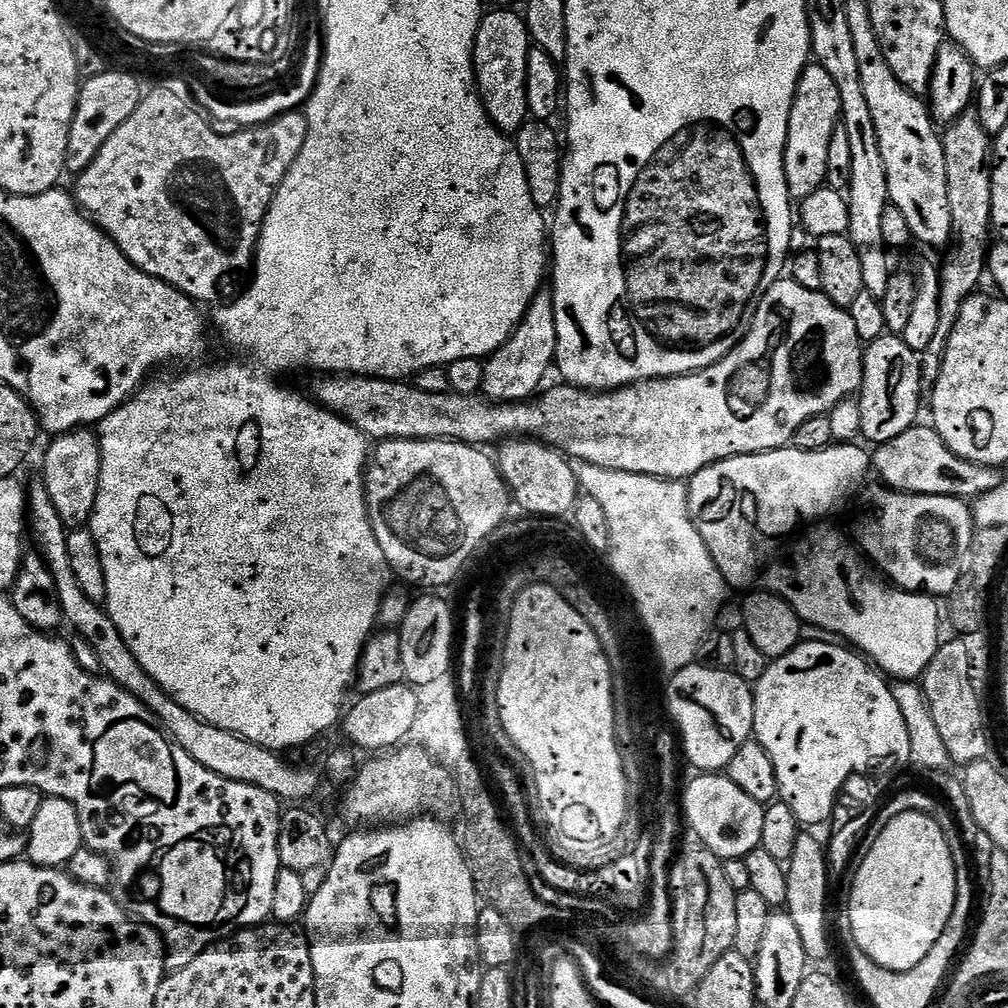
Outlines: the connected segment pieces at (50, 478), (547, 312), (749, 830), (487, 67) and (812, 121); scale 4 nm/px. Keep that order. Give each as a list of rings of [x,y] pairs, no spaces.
[[[78,428],[74,432],[59,433],[53,440],[56,441],[44,452],[42,483],[46,486],[50,502],[54,502],[54,510],[58,510],[58,518],[62,518],[65,528],[83,528],[91,521],[94,502],[98,498],[98,482],[102,470],[99,435],[88,428]]]
[[[541,290],[532,299],[522,322],[518,322],[507,342],[484,360],[483,395],[498,404],[518,404],[522,400],[533,399],[541,391],[540,383],[547,378],[548,371],[553,371],[557,342],[552,293]]]
[[[721,773],[694,776],[684,794],[684,818],[705,847],[720,859],[743,859],[760,845],[765,807]]]
[[[488,12],[480,18],[478,34],[472,51],[472,65],[476,71],[476,89],[492,125],[499,132],[515,134],[529,119],[526,102],[526,62],[530,37],[524,17],[517,12]]]
[[[815,62],[809,63],[796,84],[796,97],[790,110],[788,137],[784,147],[784,173],[788,194],[793,201],[805,200],[819,188],[825,187],[826,162],[833,155],[832,135],[837,135],[840,119],[840,99],[834,78]]]

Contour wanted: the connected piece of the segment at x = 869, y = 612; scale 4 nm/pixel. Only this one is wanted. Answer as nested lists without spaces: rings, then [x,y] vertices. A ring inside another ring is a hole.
[[[856,442],[833,443],[831,448],[820,452],[785,446],[775,448],[773,452],[735,456],[711,464],[687,481],[688,509],[698,534],[702,534],[710,554],[720,567],[720,573],[733,589],[757,588],[780,596],[803,623],[832,632],[857,653],[867,657],[885,677],[893,681],[916,682],[923,677],[942,643],[942,608],[936,605],[939,604],[937,597],[889,586],[871,567],[863,568],[860,565],[861,553],[832,521],[840,503],[865,483],[863,480],[868,472],[870,476],[869,449],[859,446]]]

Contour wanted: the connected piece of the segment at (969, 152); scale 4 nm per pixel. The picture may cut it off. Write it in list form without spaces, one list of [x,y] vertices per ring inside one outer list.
[[[968,109],[950,124],[943,133],[943,153],[946,154],[947,194],[950,197],[952,235],[954,245],[945,253],[943,266],[940,266],[939,318],[938,327],[934,332],[930,345],[920,353],[920,383],[921,389],[930,392],[935,388],[941,376],[941,366],[944,361],[946,346],[949,345],[950,335],[961,313],[961,307],[968,297],[973,295],[982,274],[985,275],[987,257],[992,244],[992,202],[993,202],[993,163],[994,142],[982,126],[975,109]]]

